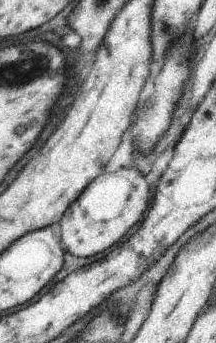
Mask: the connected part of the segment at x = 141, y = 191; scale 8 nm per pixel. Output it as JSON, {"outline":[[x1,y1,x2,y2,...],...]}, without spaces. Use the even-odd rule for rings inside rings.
{"outline":[[135,167,103,173,69,207,61,219,61,235,68,252,75,257,99,255,116,243,139,221,151,205,147,177]]}

